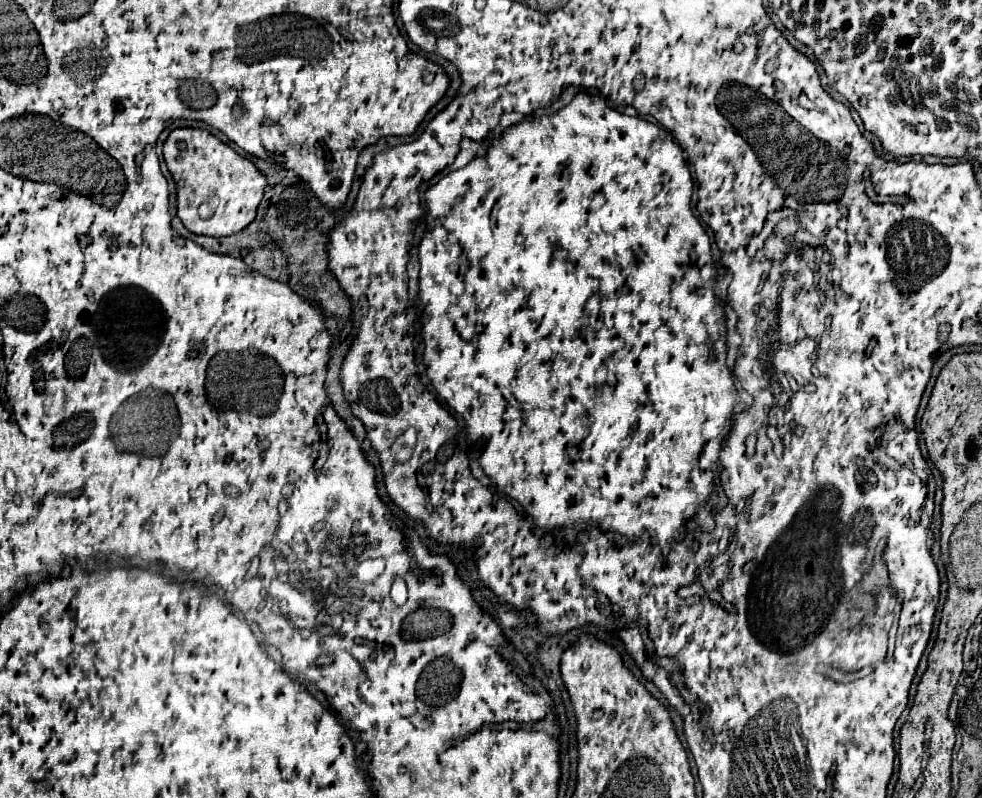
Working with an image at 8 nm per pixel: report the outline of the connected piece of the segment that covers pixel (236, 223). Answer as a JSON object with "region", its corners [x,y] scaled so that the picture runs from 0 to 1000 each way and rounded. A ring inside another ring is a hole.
{"region":[[[177,162],[167,179],[167,202],[179,229],[181,272],[200,294],[228,297],[253,284],[269,244],[271,222],[210,162]]]}

